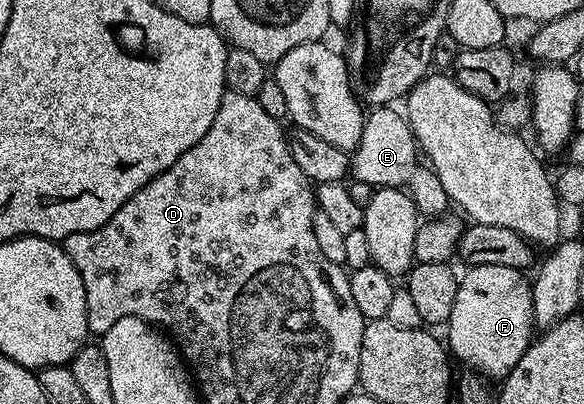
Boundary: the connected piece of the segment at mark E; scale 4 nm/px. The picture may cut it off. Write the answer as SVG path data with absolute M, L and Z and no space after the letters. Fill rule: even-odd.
M392 106L375 107L364 121L363 134L350 158L350 174L368 188L398 187L407 190L424 216L441 213L443 190L438 176L419 156L407 117Z

